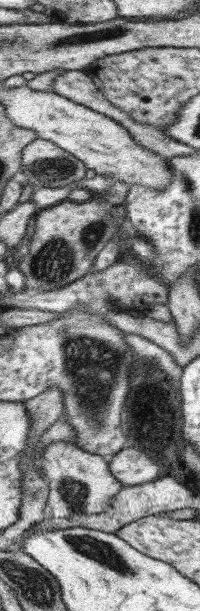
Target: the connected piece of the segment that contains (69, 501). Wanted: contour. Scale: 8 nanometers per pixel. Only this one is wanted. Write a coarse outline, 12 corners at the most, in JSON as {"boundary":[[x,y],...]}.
{"boundary":[[45,448],[55,518],[107,512],[121,492],[109,458]]}

